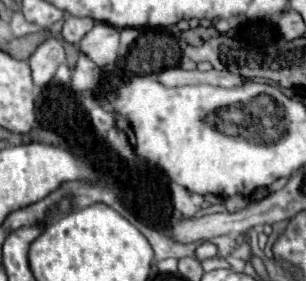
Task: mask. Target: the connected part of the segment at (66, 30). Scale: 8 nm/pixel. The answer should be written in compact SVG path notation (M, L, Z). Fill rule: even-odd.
M66 16L64 24L62 24L62 38L70 44L78 44L86 32L90 32L94 26L92 18L76 18L76 16Z

